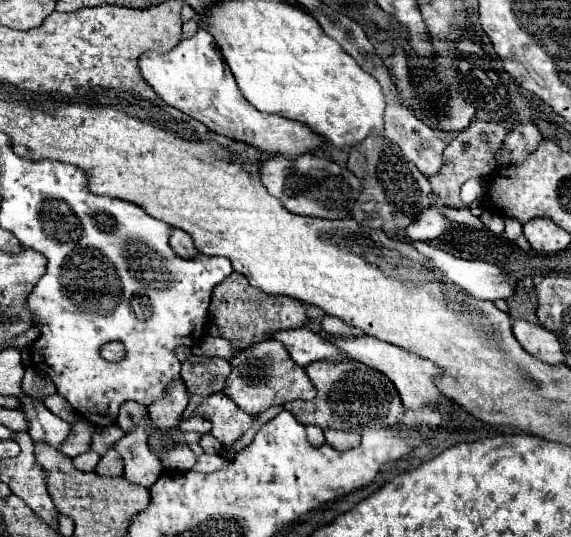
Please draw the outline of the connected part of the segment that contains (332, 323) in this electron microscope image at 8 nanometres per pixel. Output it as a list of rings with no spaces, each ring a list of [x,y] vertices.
[[[325,315],[321,325],[323,325],[325,333],[329,333],[333,337],[361,337],[361,335],[365,335],[361,329],[345,325],[343,321],[339,321],[337,317],[331,317],[331,315]]]

